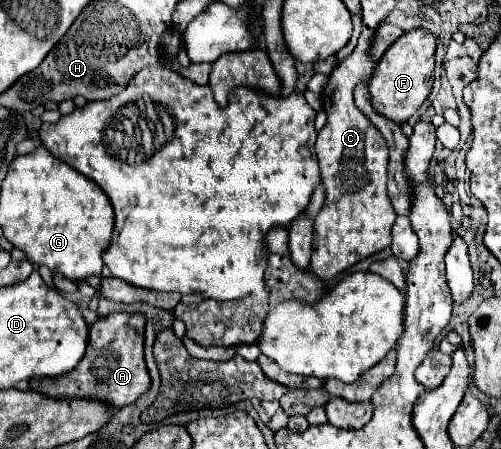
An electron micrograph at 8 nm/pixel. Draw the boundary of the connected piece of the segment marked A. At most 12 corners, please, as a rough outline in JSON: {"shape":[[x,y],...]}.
{"shape":[[144,316],[90,326],[80,364],[38,378],[48,398],[92,398],[120,410],[150,388]]}

